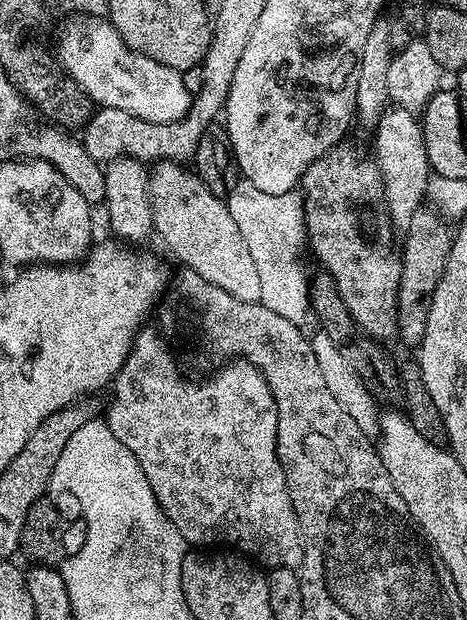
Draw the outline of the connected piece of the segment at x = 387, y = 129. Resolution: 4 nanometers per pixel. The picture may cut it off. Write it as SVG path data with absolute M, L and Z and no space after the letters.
M393 105L381 114L381 120L372 135L372 154L376 158L378 169L381 170L385 212L389 214L389 222L394 228L404 233L411 225L411 217L415 217L415 213L426 202L429 190L431 168L423 129L414 112Z

